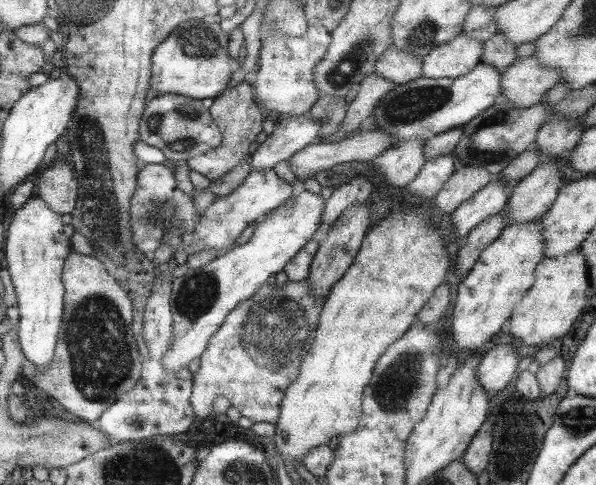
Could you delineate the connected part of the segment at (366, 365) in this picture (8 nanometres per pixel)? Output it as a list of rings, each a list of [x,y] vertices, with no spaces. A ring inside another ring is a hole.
[[[408,210],[393,211],[391,215],[387,215],[384,219],[376,221],[373,229],[364,238],[363,247],[359,250],[359,254],[355,257],[355,263],[348,267],[349,271],[337,282],[332,288],[331,293],[325,299],[323,312],[318,321],[318,327],[315,329],[314,342],[310,345],[310,351],[307,353],[306,358],[303,359],[302,365],[299,367],[299,377],[292,385],[288,386],[286,396],[282,403],[282,414],[279,416],[276,433],[274,434],[274,443],[276,444],[277,451],[285,459],[287,464],[294,464],[296,461],[302,464],[302,459],[306,453],[310,453],[314,447],[318,445],[328,445],[330,439],[338,438],[340,435],[348,435],[354,429],[359,427],[359,420],[363,415],[363,394],[372,378],[372,371],[375,371],[376,363],[382,357],[382,353],[388,349],[388,345],[392,345],[396,339],[400,339],[404,333],[410,329],[410,325],[415,322],[414,317],[419,315],[418,311],[426,306],[427,302],[433,297],[434,289],[444,281],[450,261],[446,255],[446,245],[442,241],[442,237],[436,233],[439,230],[438,223],[428,220],[428,223],[420,221],[418,214],[408,215]]]

